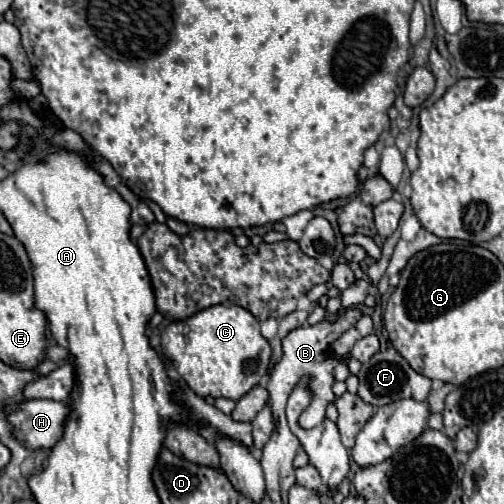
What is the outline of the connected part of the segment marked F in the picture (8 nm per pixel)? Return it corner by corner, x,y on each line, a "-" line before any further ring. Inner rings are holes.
387,348
387,350
381,350
377,352
375,356
371,356
369,362
365,362
361,366
361,372
357,374
359,378
359,396
373,404
375,408
379,406
385,406
385,404
391,404
395,400
403,400
403,398
415,398
415,400
425,400
429,390
431,390
431,380
419,372
415,372
407,360
395,350
395,348

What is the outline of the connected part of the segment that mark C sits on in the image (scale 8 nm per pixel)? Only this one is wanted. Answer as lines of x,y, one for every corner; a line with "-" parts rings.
211,306
187,320
171,322
161,334
161,352
199,396
239,400
269,372
271,346
259,332
259,320
241,306

